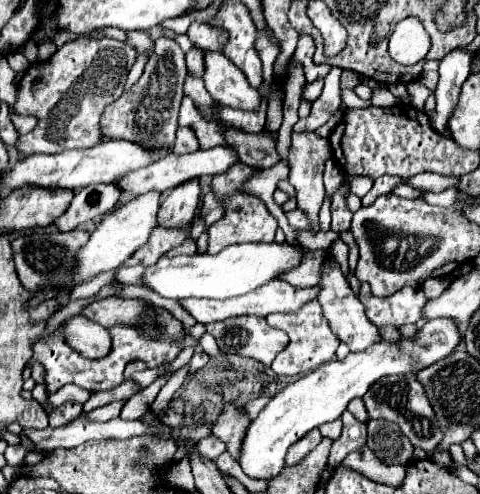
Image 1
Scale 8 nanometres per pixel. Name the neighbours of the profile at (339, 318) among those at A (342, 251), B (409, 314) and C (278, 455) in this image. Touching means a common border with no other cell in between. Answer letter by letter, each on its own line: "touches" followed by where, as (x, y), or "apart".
A: touches (341, 269)
B: touches (365, 313)
C: touches (366, 347)

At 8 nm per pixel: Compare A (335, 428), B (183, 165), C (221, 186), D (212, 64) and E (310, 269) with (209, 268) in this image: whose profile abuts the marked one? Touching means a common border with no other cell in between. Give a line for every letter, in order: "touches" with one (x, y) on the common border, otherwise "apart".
A: apart
B: apart
C: touches (240, 242)
D: apart
E: touches (293, 267)

